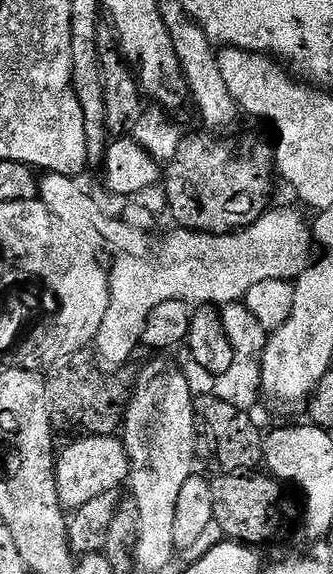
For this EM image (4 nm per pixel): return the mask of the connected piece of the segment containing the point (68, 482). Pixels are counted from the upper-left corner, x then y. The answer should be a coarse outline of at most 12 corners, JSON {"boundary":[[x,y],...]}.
{"boundary":[[85,435],[56,458],[59,501],[76,509],[129,478],[125,442]]}

